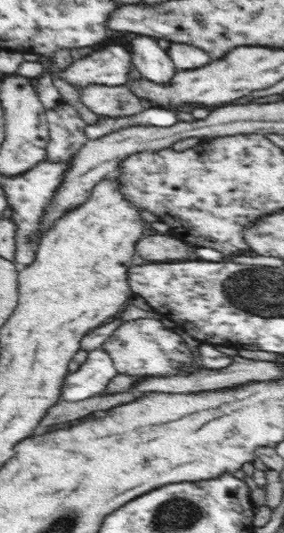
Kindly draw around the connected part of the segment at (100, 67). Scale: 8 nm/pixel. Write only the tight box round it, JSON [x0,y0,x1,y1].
[58,44,132,89]

